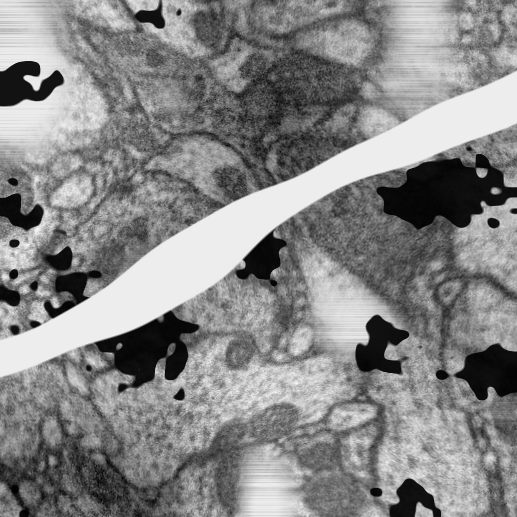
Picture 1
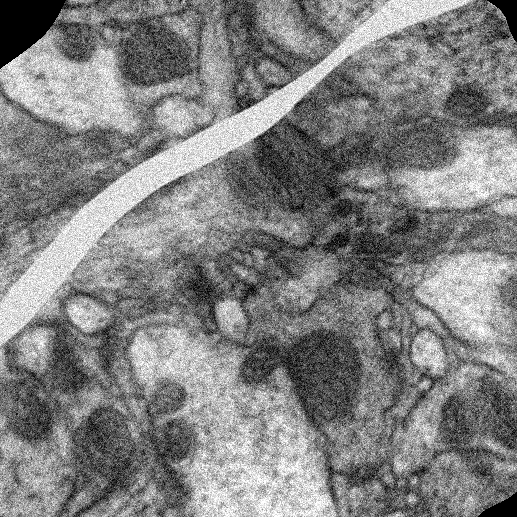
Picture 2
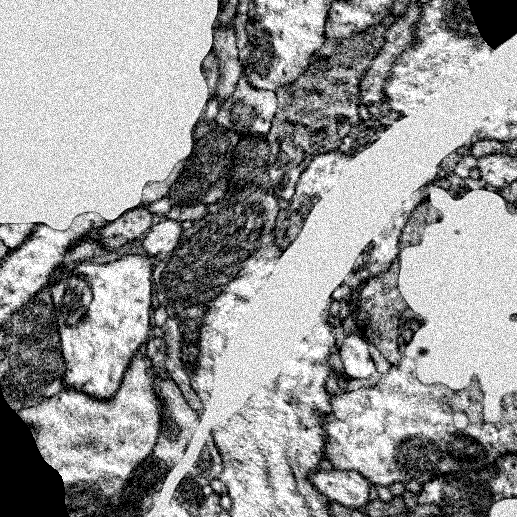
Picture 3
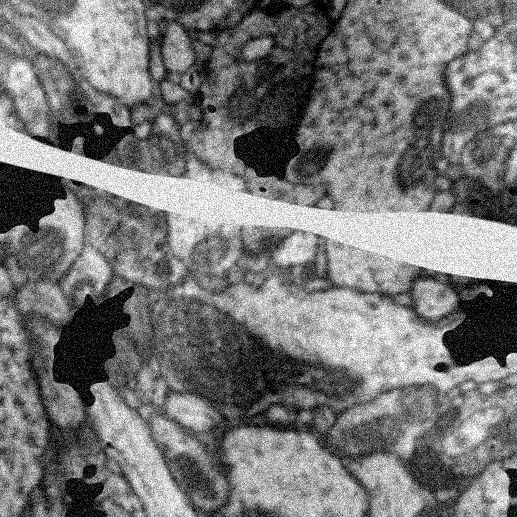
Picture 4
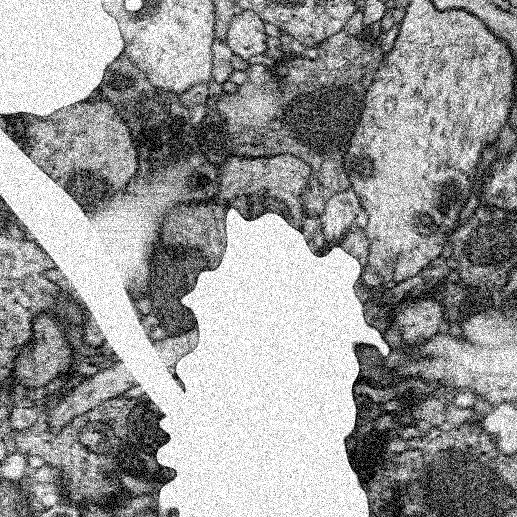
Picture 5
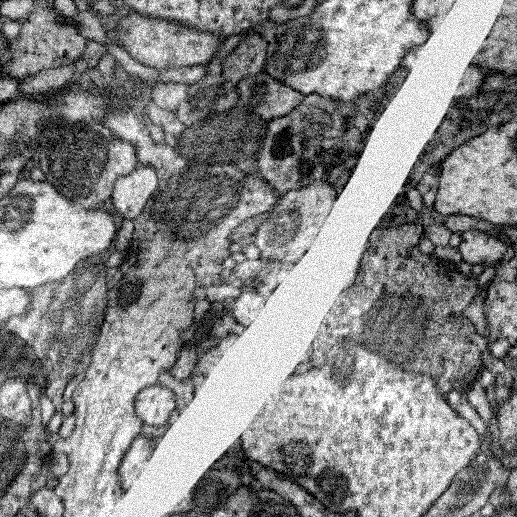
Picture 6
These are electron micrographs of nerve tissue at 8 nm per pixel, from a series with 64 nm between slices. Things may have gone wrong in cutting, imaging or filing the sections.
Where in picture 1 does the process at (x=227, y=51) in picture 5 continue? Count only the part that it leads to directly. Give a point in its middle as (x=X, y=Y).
(x=63, y=166)

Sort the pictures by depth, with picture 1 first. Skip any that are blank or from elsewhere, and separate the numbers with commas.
1, 3, 4, 6, 2, 5

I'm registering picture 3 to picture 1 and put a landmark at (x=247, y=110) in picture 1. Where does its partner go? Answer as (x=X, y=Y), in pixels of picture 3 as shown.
(x=270, y=150)

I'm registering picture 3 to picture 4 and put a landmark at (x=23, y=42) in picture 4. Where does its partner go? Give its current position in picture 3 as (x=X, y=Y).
(x=399, y=5)

